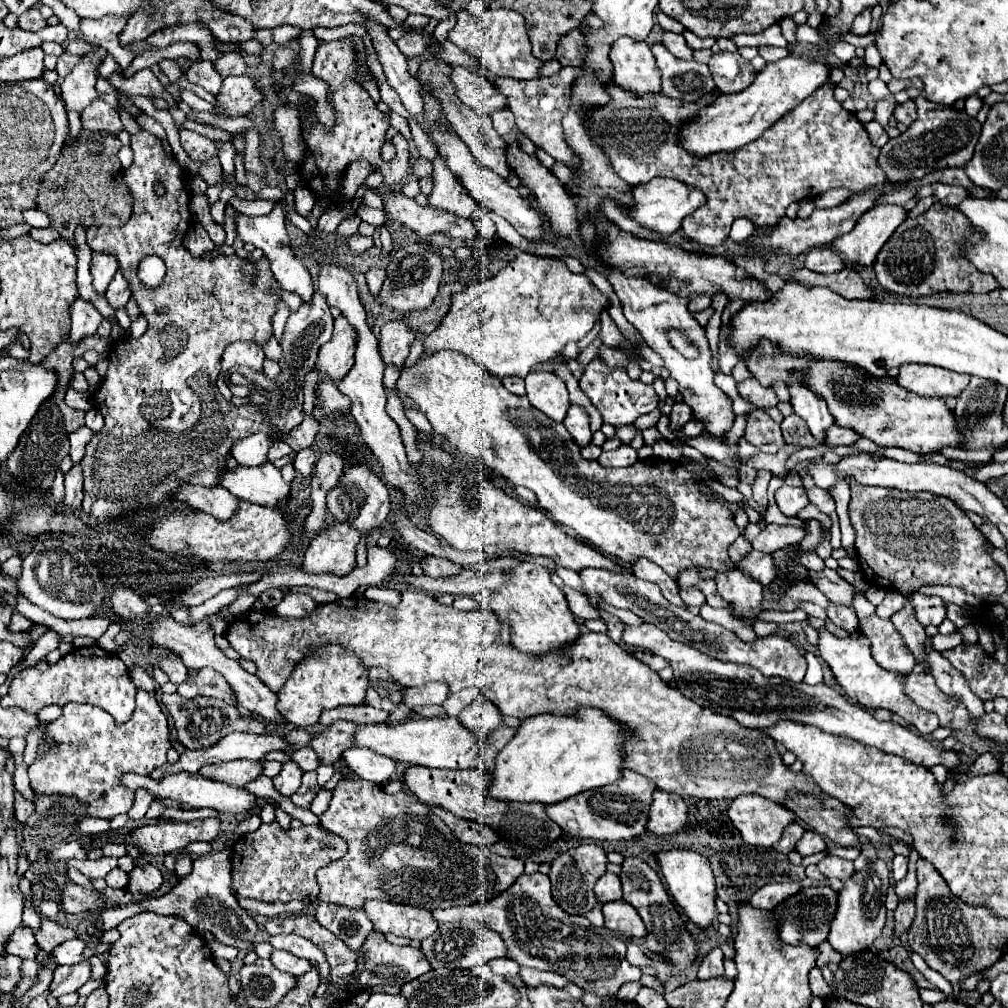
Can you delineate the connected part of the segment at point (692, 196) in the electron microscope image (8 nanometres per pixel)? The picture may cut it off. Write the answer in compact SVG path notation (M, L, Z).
M656 177L646 185L634 187L634 205L628 209L628 215L638 221L640 225L654 229L658 233L676 233L682 225L682 219L688 217L694 209L698 209L702 203L706 203L706 197L702 191L684 185L676 179L666 179L666 177Z

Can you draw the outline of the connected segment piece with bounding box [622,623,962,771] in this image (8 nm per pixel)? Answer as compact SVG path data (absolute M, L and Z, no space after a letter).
M644 623L640 627L624 625L622 641L626 645L650 649L654 655L664 657L670 663L678 689L682 691L684 697L692 699L698 705L704 705L706 709L712 709L714 713L734 717L744 727L766 729L778 721L790 719L790 721L800 721L806 725L816 725L828 733L844 735L844 737L850 737L864 745L874 745L882 751L896 753L896 755L906 757L924 767L944 765L948 771L952 771L962 765L962 755L958 751L942 749L940 745L928 741L926 737L922 737L894 721L888 721L888 723L876 721L870 711L862 709L860 705L850 703L848 697L836 693L834 689L830 689L824 683L806 685L806 683L786 681L780 677L766 677L758 669L752 669L748 665L724 663L724 661L706 657L704 653L696 651L690 645L670 639L664 631L660 631L656 625L650 625L650 623Z

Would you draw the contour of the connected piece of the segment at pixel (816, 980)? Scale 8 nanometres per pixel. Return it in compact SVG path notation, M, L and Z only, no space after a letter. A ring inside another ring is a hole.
M814 967L814 969L810 971L810 989L812 989L812 995L822 997L822 999L826 999L826 997L832 995L832 989L830 989L830 985L822 979L822 973L820 973L818 967Z

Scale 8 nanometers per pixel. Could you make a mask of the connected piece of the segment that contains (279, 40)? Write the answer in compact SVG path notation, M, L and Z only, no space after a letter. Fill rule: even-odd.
M282 25L282 27L272 29L272 33L274 33L274 43L280 45L280 47L286 47L294 39L300 39L302 29L300 27L292 27L292 25Z

